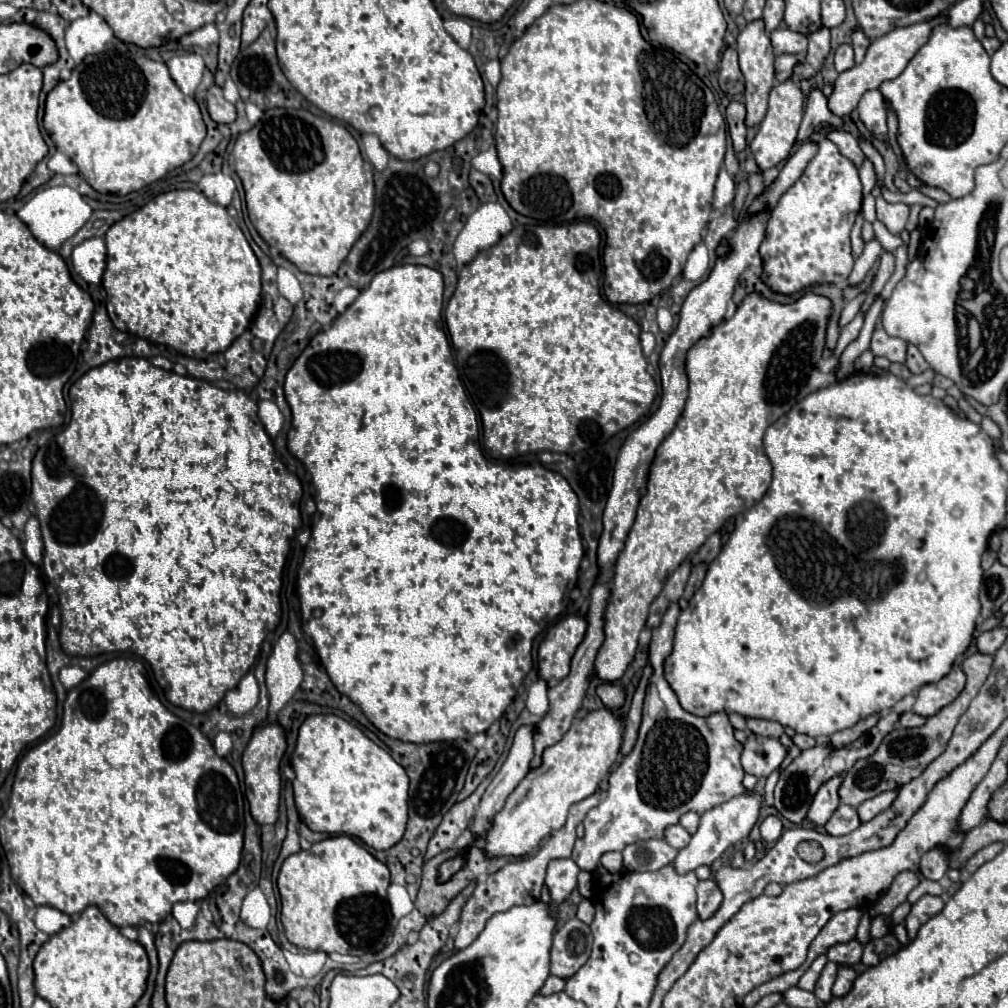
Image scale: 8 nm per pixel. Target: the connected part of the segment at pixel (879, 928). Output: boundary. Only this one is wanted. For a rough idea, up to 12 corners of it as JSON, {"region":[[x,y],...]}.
{"region":[[882,914],[872,918],[870,936],[880,938],[888,934]]}

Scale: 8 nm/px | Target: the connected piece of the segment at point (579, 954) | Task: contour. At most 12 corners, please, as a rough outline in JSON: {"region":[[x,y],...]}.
{"region":[[570,918],[550,950],[550,972],[572,978],[590,958],[592,932]]}

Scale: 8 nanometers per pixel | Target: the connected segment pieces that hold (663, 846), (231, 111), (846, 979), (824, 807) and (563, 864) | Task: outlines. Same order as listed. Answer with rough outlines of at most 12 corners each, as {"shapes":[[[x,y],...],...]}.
{"shapes":[[[666,840],[624,848],[630,872],[660,870],[678,850]],[[212,86],[206,96],[208,114],[214,122],[230,124],[236,108],[220,86]],[[840,966],[832,994],[844,996],[852,988],[856,972]],[[842,776],[820,786],[808,820],[824,826],[840,804]],[[572,858],[550,862],[546,886],[556,904],[576,888]]]}

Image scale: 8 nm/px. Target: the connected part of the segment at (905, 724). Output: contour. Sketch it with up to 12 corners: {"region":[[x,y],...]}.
{"region":[[904,712],[898,722],[902,728],[918,728],[926,724],[924,716]]}

